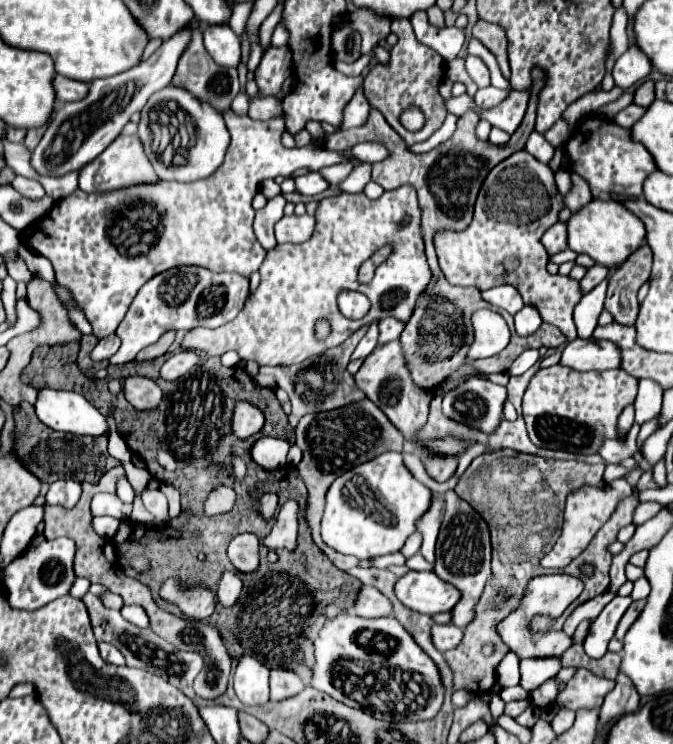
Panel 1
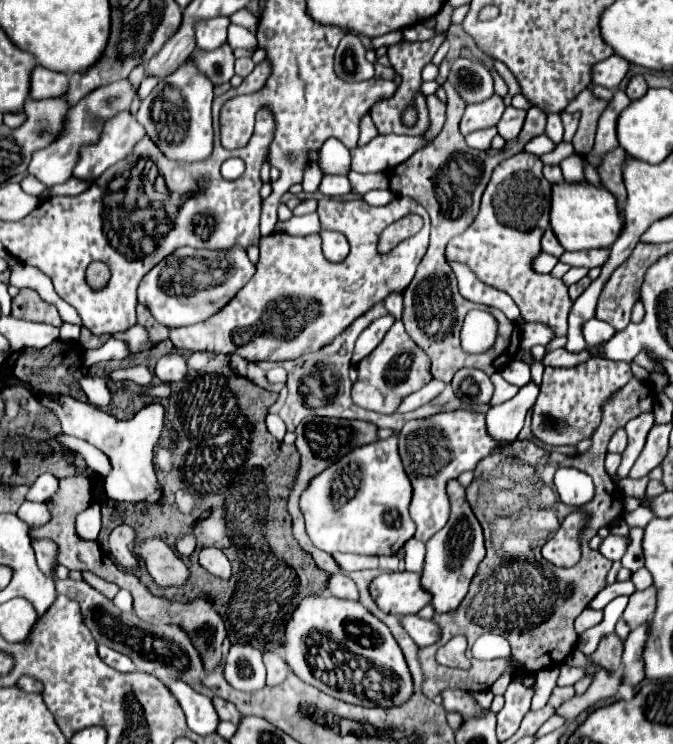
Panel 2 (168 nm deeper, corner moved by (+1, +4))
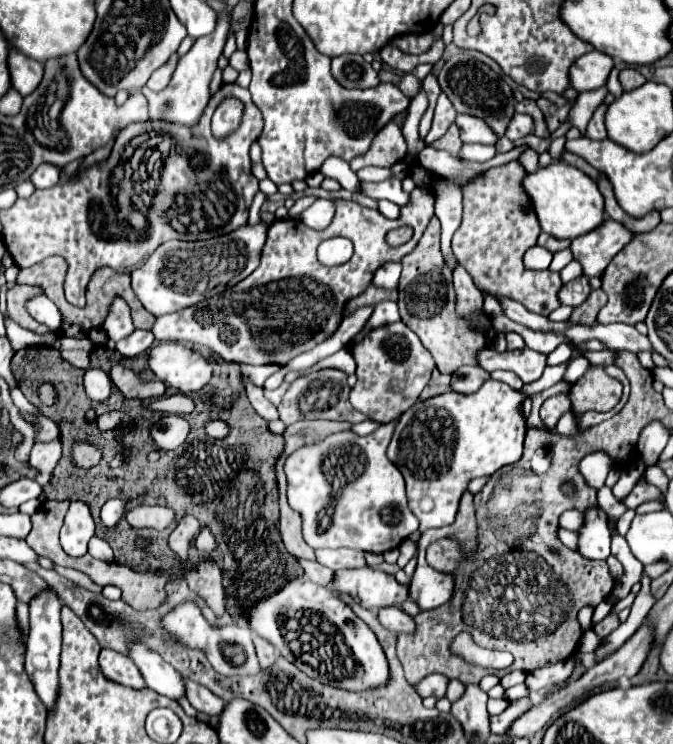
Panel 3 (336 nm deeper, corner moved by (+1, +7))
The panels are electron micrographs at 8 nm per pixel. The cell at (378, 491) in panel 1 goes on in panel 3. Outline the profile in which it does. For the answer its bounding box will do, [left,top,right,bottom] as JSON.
[287,419,419,553]

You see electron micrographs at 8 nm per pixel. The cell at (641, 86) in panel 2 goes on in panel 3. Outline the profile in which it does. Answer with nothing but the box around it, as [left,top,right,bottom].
[619,67,647,91]

